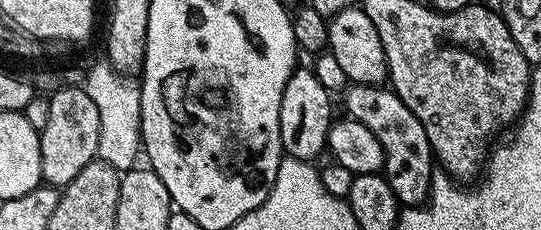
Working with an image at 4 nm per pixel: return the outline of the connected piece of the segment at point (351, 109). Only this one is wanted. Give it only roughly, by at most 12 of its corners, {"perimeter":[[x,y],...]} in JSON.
{"perimeter":[[353,84],[344,112],[383,148],[402,207],[428,199],[433,149],[388,85]]}

